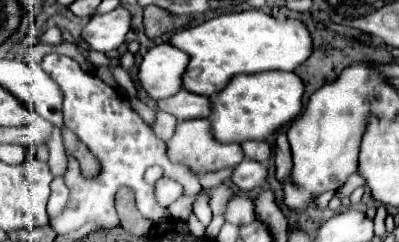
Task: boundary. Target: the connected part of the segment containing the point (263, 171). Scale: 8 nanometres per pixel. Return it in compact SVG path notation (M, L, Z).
M244 160L234 168L232 182L240 190L252 190L256 186L264 186L266 184L266 176L268 176L268 168L264 164L254 162L254 160Z

